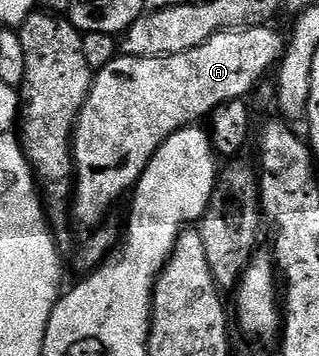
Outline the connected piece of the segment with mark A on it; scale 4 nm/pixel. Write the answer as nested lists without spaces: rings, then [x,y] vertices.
[[[261,25],[260,27],[252,27],[248,31],[232,31],[231,33],[217,33],[212,35],[212,39],[208,39],[204,43],[200,43],[200,47],[192,47],[192,51],[180,51],[180,55],[168,55],[167,57],[157,57],[156,59],[144,59],[143,57],[128,57],[119,55],[114,58],[112,63],[108,63],[108,67],[97,70],[94,74],[94,86],[90,88],[88,99],[84,103],[84,107],[78,116],[78,122],[74,124],[74,132],[72,134],[72,152],[74,155],[74,192],[72,194],[72,217],[79,221],[86,228],[86,231],[93,230],[95,227],[103,224],[102,216],[121,199],[122,196],[129,194],[134,186],[144,175],[144,171],[148,167],[148,163],[152,159],[152,155],[156,155],[156,151],[163,143],[166,142],[171,135],[178,129],[184,129],[193,126],[201,119],[209,118],[218,106],[228,103],[229,101],[241,101],[249,98],[257,90],[258,86],[263,84],[266,72],[273,70],[275,66],[281,62],[282,54],[286,52],[288,44],[285,36],[274,30],[270,25]]]

